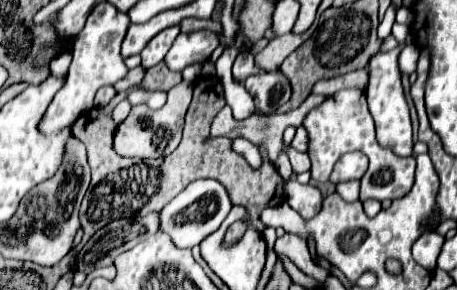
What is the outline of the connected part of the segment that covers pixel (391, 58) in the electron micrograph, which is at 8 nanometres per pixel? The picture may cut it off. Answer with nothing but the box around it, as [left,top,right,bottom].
[367,44,413,156]

